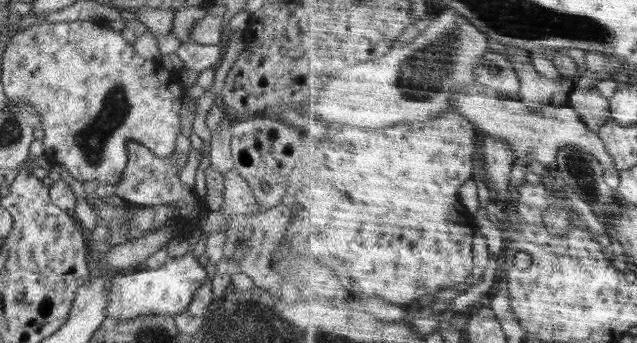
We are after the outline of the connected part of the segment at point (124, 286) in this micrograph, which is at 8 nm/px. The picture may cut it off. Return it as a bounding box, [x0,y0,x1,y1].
[107,251,211,320]

